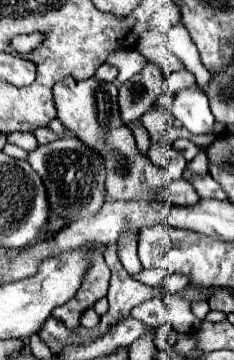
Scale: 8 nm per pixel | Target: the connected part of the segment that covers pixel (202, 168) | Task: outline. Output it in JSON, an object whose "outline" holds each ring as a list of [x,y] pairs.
{"outline":[[[201,153],[201,155],[197,155],[189,165],[187,165],[187,169],[191,171],[191,173],[195,173],[195,175],[209,175],[209,163],[207,163],[207,157]]]}

